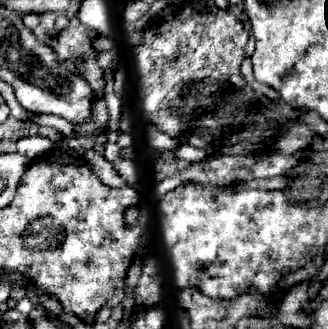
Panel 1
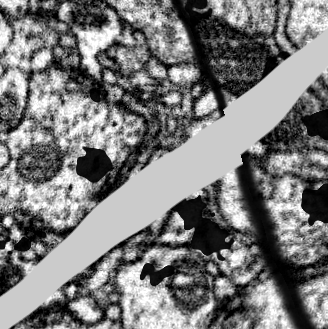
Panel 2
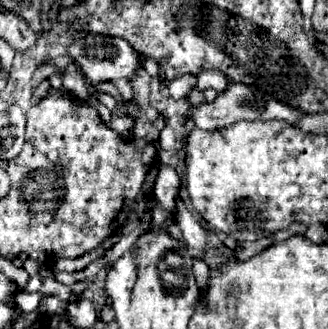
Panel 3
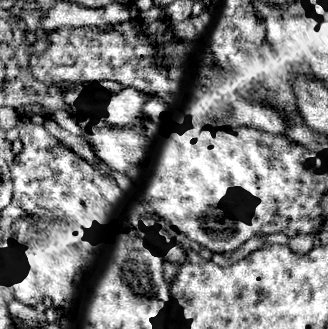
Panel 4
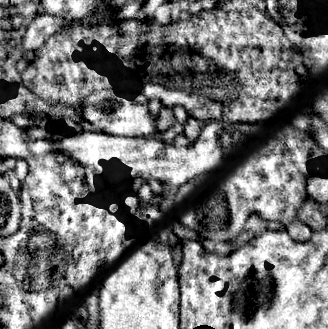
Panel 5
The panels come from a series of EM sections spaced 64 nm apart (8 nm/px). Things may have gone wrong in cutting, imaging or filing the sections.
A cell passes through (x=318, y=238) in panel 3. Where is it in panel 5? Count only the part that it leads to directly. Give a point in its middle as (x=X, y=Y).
(x=300, y=231)

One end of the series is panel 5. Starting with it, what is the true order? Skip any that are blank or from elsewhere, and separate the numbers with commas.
5, 4, 3, 2, 1

